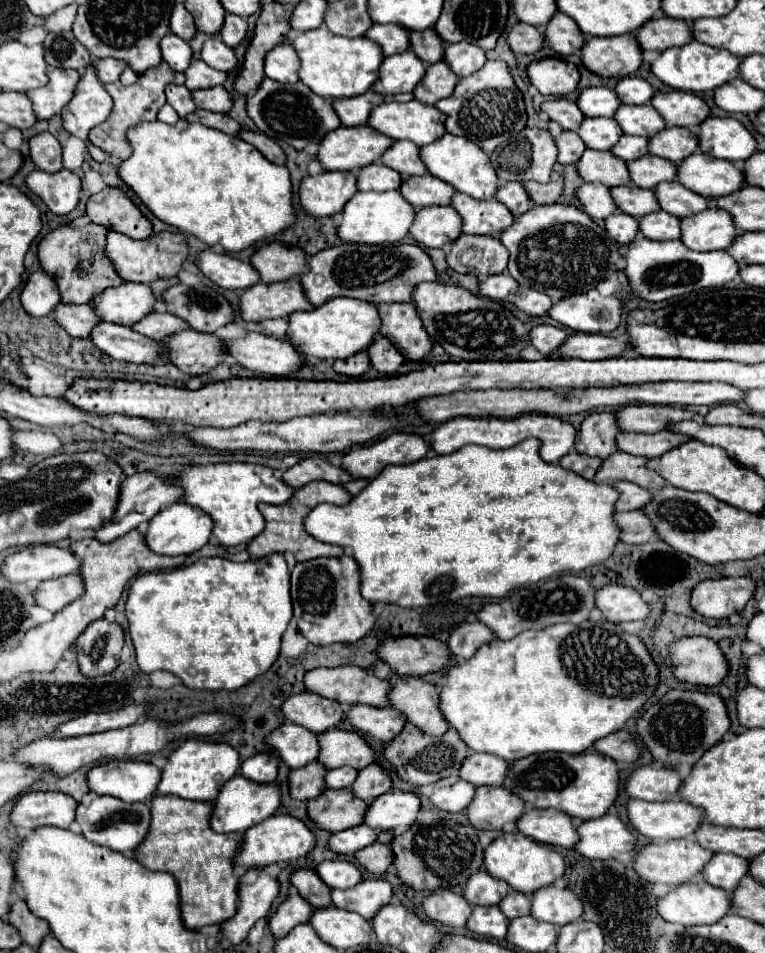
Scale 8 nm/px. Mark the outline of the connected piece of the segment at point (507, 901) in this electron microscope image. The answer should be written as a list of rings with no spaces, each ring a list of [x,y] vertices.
[[[509,890],[509,894],[499,902],[499,908],[509,920],[525,916],[525,914],[529,914],[529,896]]]

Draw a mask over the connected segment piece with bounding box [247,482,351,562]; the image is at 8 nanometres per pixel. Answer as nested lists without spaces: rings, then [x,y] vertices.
[[[313,482],[313,484],[307,484],[305,488],[301,490],[295,490],[293,498],[289,500],[289,504],[285,506],[271,506],[271,504],[261,504],[261,514],[265,516],[265,530],[253,538],[249,542],[249,552],[257,558],[263,558],[267,554],[275,554],[275,552],[293,552],[293,556],[297,558],[297,562],[305,562],[305,560],[313,560],[313,558],[319,558],[319,556],[341,556],[343,554],[343,548],[341,546],[335,546],[335,544],[325,544],[325,542],[319,542],[315,538],[311,538],[305,530],[305,516],[321,502],[329,502],[329,504],[335,504],[335,506],[345,506],[351,502],[351,494],[341,486],[341,484],[331,484],[331,482]]]

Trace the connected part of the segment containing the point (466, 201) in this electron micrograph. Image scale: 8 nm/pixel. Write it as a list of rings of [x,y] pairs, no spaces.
[[[455,194],[451,206],[463,218],[463,234],[499,234],[513,224],[513,214],[497,200],[473,200],[465,194]]]

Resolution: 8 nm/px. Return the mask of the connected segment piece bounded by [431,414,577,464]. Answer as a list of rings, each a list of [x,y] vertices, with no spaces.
[[[523,414],[517,418],[509,418],[509,420],[503,420],[503,418],[453,418],[453,420],[441,424],[433,432],[431,448],[437,454],[451,454],[467,444],[479,444],[479,446],[487,446],[493,450],[501,450],[501,448],[511,448],[511,446],[523,442],[525,438],[543,440],[541,458],[553,464],[553,462],[559,462],[575,446],[577,428],[569,422],[563,422],[557,416],[543,416],[543,414]]]

